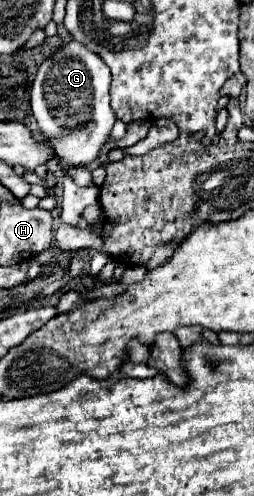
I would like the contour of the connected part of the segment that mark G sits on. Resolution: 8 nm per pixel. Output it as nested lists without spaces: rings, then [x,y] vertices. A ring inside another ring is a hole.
[[[75,40],[59,46],[39,66],[31,88],[31,108],[45,140],[53,144],[63,170],[67,170],[69,164],[91,164],[99,158],[101,146],[109,140],[115,124],[115,114],[109,106],[109,84],[111,72],[107,64]]]

